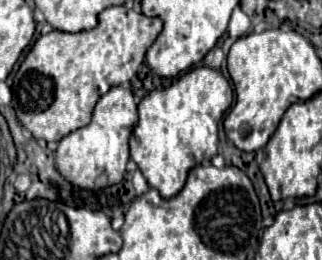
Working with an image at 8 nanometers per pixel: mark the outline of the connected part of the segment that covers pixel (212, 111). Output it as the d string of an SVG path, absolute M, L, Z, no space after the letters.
M200 66L180 76L172 86L150 92L138 104L140 120L130 138L130 156L162 198L174 198L186 184L188 172L218 154L218 124L232 100L228 80L218 70Z

